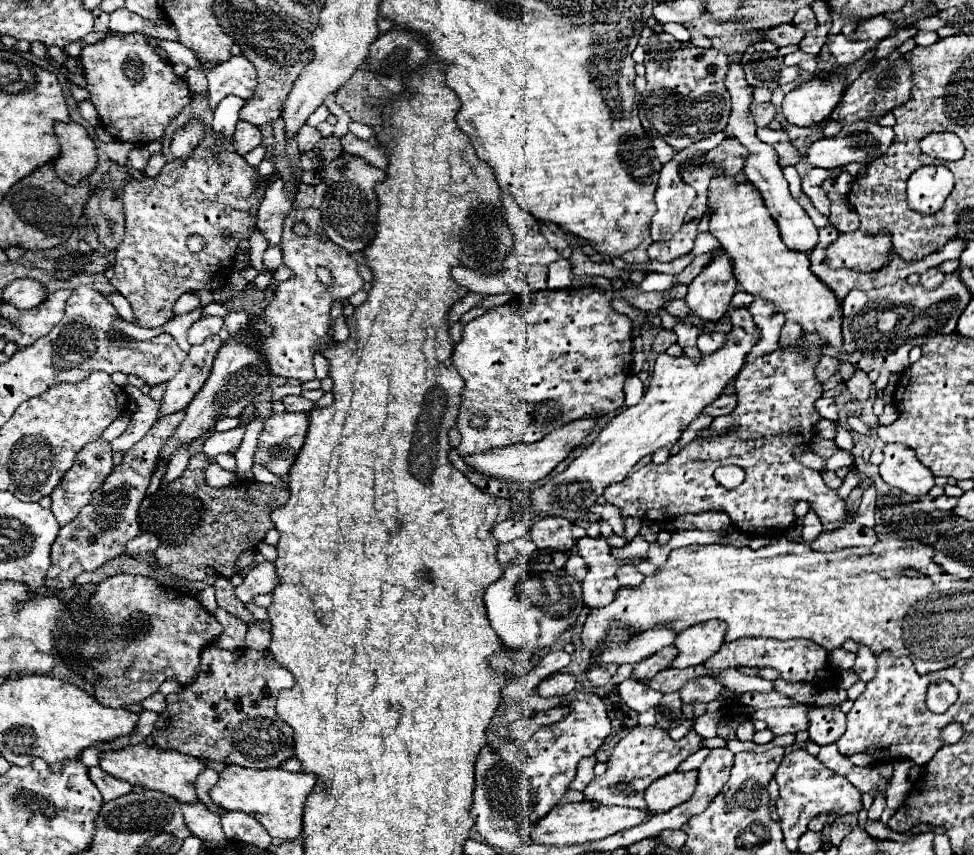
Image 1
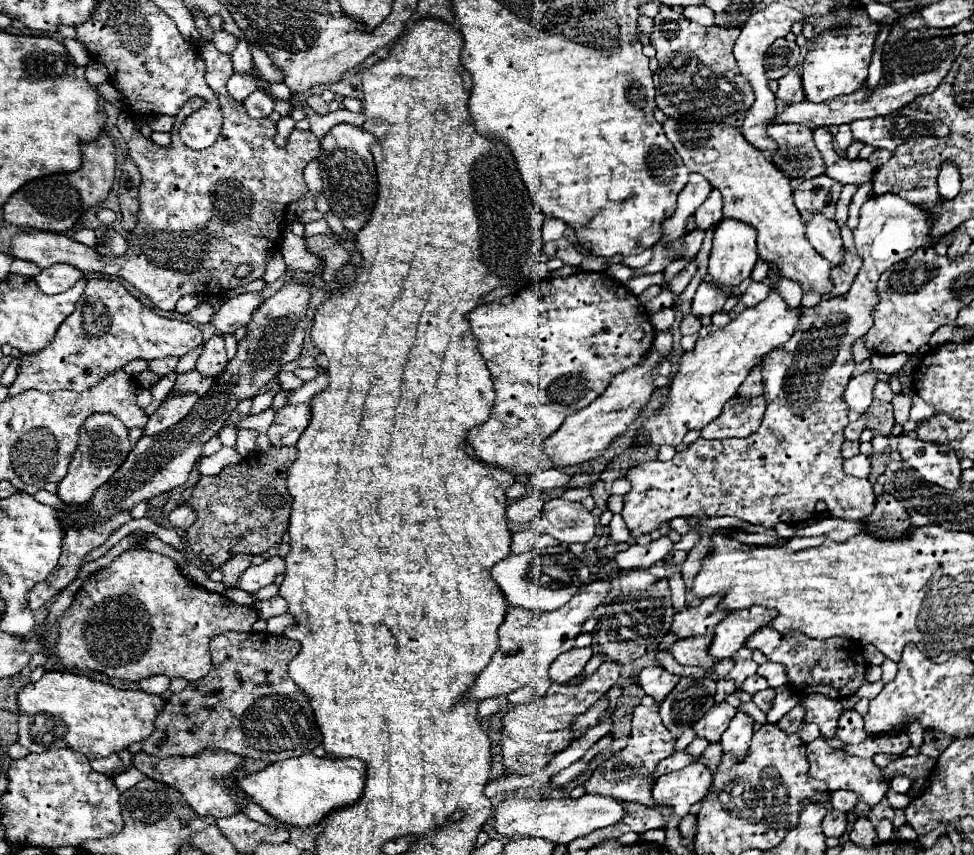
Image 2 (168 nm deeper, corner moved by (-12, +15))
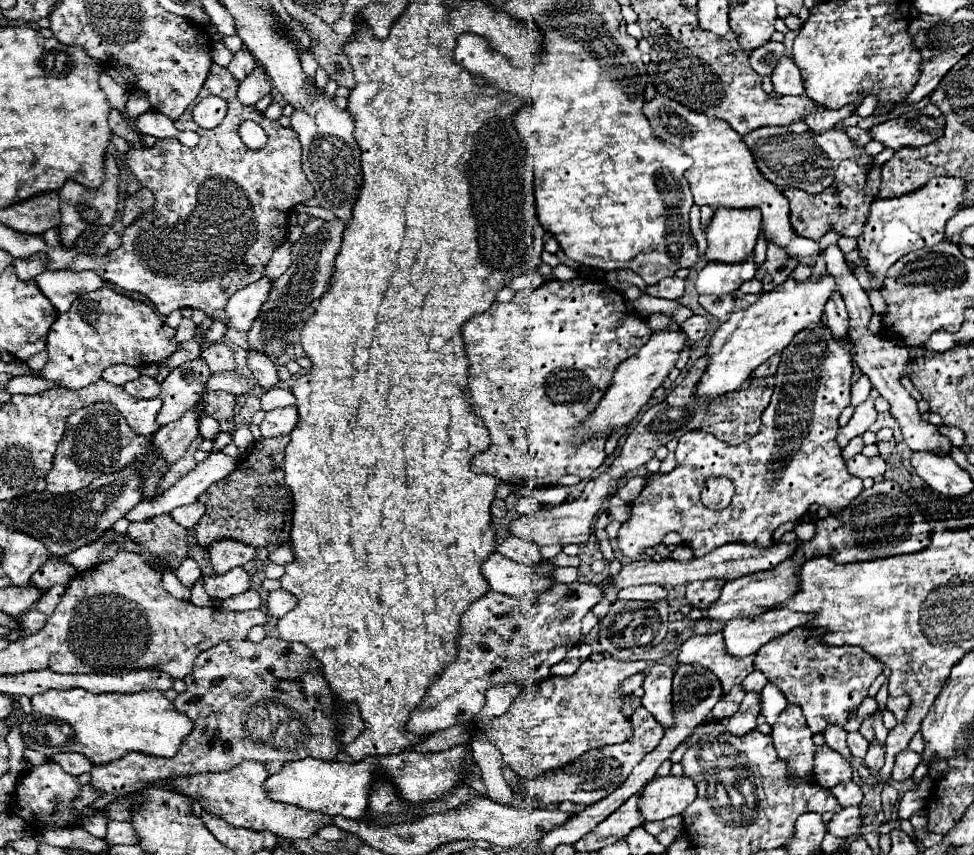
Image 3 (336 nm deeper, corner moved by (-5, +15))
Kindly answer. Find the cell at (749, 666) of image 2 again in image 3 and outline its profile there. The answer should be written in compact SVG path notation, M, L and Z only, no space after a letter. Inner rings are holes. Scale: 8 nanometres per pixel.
M721 633L713 635L693 635L679 649L679 663L705 665L723 683L725 693L739 685L751 671L755 655L733 657L725 651L725 641Z

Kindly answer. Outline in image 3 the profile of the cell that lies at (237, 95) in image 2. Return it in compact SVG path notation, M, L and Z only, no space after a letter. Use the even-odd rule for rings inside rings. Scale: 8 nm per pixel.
M241 49L241 51L237 51L237 53L233 55L233 59L231 59L231 63L227 65L227 69L229 69L239 81L243 81L243 77L247 77L247 75L255 69L255 57L253 57L249 51Z

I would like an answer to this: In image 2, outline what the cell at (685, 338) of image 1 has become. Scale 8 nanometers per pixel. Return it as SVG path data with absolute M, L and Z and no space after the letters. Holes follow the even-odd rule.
M702 283L692 299L692 315L702 317L702 315L712 315L716 311L720 311L724 307L728 299L728 293L718 291L714 285L710 283Z

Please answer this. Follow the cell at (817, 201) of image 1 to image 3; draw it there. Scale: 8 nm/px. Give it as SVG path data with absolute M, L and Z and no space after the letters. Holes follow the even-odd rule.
M823 107L815 109L813 113L805 115L805 123L809 125L809 129L813 129L815 133L821 133L821 131L829 131L835 127L835 123L839 123L841 119L849 117L853 113L853 107L845 107L845 109L839 109L839 111L827 111Z

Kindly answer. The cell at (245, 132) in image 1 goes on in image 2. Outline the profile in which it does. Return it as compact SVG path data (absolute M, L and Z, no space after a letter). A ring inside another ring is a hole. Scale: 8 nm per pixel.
M256 89L256 91L244 101L244 107L246 107L246 111L248 111L248 115L250 115L252 119L270 117L270 113L274 111L274 99L272 99L268 93Z

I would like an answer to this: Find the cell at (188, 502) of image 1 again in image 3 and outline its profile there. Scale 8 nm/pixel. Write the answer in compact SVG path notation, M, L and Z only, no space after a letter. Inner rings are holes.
M279 435L271 439L259 439L253 445L253 455L255 463L247 467L247 459L239 463L239 469L231 473L227 479L213 483L201 497L199 501L207 507L205 517L197 523L195 527L195 537L201 545L209 547L209 541L217 541L217 537L237 537L237 541L245 541L247 545L253 547L267 547L267 545L277 545L277 543L287 543L289 533L291 533L291 519L293 519L293 495L291 489L285 485L283 477L283 449L289 443L289 435Z

